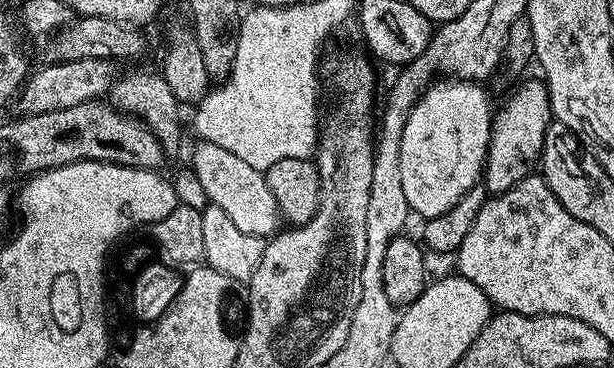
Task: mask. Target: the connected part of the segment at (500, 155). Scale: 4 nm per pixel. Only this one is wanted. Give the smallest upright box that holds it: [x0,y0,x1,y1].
[481,79,553,195]

